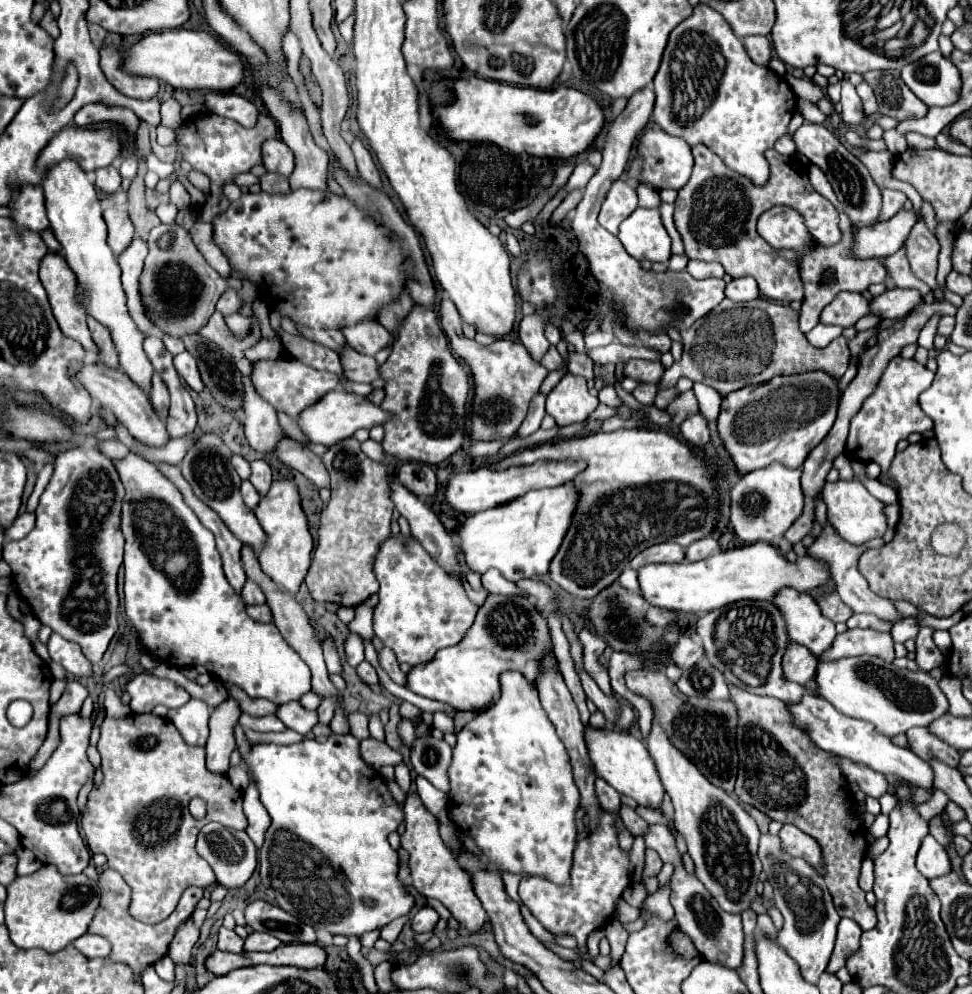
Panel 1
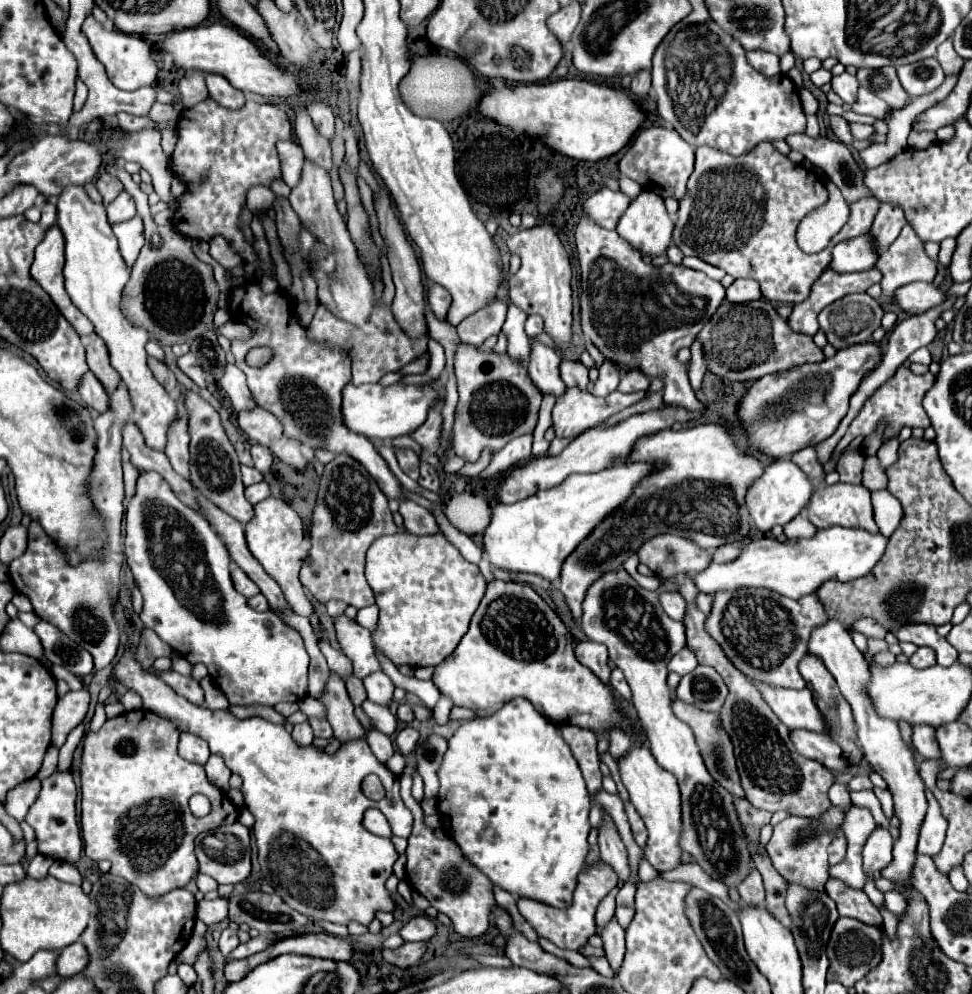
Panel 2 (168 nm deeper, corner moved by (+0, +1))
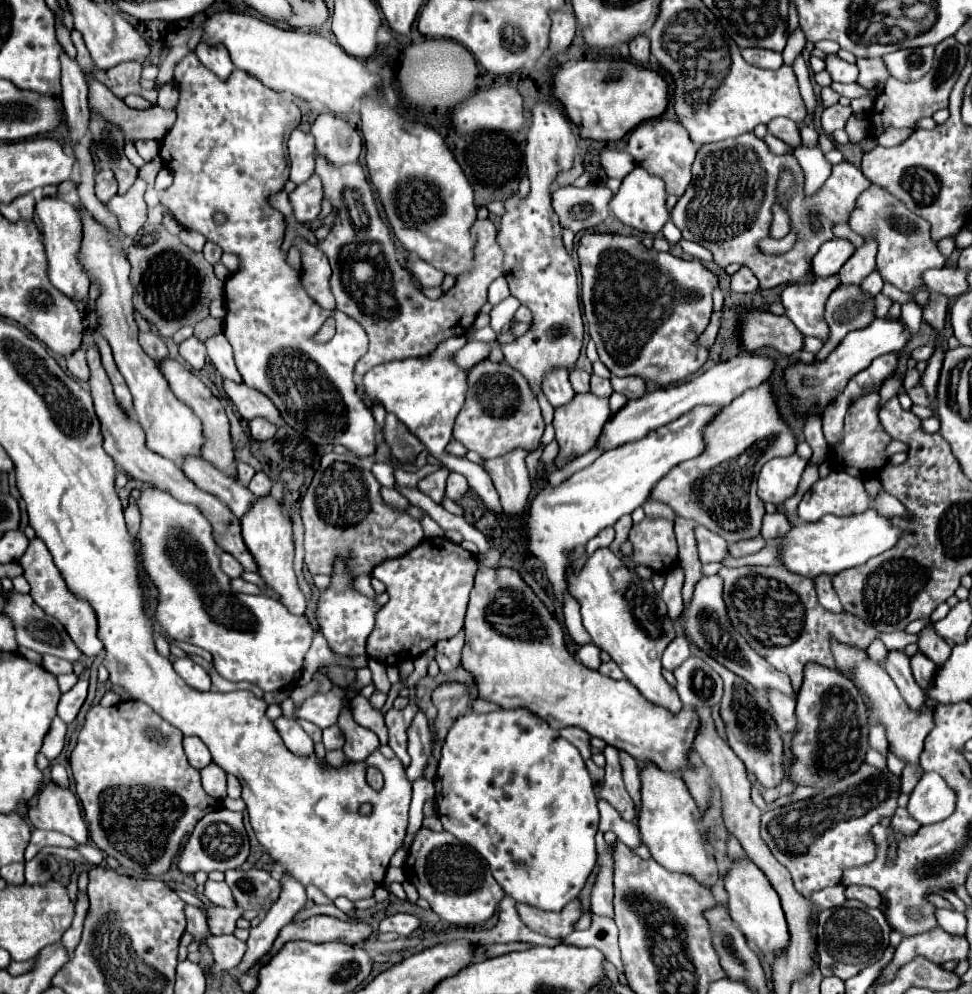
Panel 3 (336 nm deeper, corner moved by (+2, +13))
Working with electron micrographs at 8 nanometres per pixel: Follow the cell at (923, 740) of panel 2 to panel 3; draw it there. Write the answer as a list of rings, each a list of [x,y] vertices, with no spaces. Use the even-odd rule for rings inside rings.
[[[887,651],[887,661],[885,661],[885,671],[887,675],[895,681],[895,685],[901,691],[901,697],[909,703],[911,709],[925,709],[925,693],[921,687],[917,687],[911,665],[909,665],[909,655],[903,651]]]

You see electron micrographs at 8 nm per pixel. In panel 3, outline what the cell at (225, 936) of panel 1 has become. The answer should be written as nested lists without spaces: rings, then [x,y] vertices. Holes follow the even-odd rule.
[[[207,905],[207,925],[213,935],[225,935],[235,931],[235,921],[243,915],[243,909],[223,909]]]

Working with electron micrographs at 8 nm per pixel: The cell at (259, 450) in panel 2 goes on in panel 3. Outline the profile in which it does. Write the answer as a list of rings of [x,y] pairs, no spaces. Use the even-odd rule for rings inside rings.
[[[263,417],[251,419],[249,421],[249,427],[251,427],[251,435],[255,439],[261,439],[261,441],[263,439],[271,439],[275,435],[275,431],[277,431],[277,427],[273,427],[273,423],[267,421],[267,419],[263,419]]]

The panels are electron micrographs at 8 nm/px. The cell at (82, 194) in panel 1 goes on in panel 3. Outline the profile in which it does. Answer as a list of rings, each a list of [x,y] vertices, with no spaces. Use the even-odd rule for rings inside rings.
[[[93,217],[83,219],[83,243],[81,243],[79,259],[81,265],[85,267],[85,273],[89,277],[95,277],[101,287],[101,297],[97,299],[95,305],[99,313],[101,333],[109,341],[115,363],[133,395],[133,411],[147,435],[147,447],[157,455],[171,459],[181,469],[183,461],[189,455],[201,457],[201,447],[205,445],[203,425],[195,417],[195,413],[173,395],[157,363],[143,353],[137,341],[137,323],[133,319],[133,303],[131,303],[133,285],[129,281],[129,269],[131,269],[129,261],[125,253],[119,249],[119,243],[111,235],[111,231],[101,223],[97,223]]]

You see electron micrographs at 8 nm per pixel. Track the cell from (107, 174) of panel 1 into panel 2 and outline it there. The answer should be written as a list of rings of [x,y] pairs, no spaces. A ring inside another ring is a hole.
[[[101,173],[99,177],[97,177],[97,189],[99,189],[99,193],[103,195],[103,203],[107,205],[107,203],[111,203],[121,191],[123,191],[123,185],[121,185],[121,181],[115,177],[115,175],[109,175],[109,173]]]

